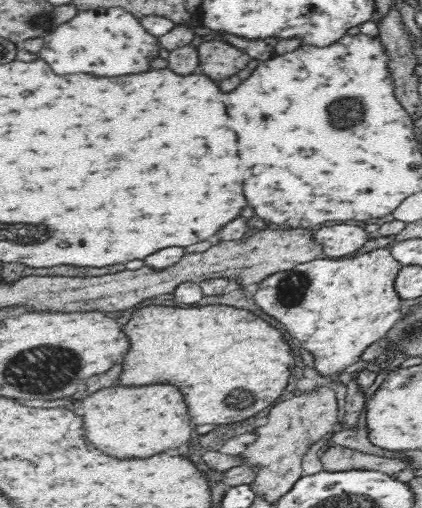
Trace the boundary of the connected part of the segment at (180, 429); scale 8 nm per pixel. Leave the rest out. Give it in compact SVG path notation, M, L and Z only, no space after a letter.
M119 384L104 388L103 391L90 394L82 401L82 415L86 427L86 439L104 455L112 455L116 459L146 459L170 449L178 449L192 435L194 425L188 417L188 407L182 401L182 395L176 387L170 385L152 385L152 387L124 387Z

